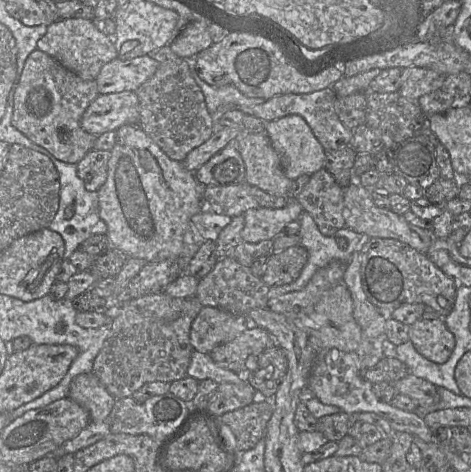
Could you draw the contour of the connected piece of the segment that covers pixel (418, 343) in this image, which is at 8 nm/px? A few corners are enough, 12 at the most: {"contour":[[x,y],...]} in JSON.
{"contour":[[431,308],[409,326],[409,341],[443,364],[454,335]]}

